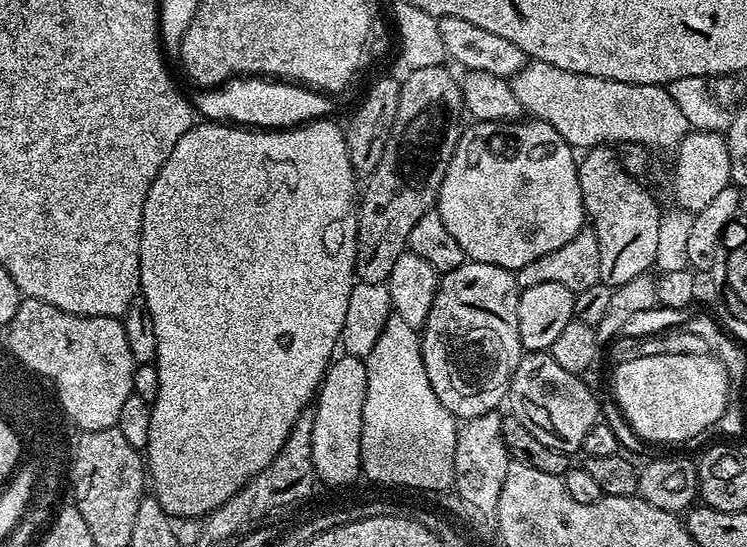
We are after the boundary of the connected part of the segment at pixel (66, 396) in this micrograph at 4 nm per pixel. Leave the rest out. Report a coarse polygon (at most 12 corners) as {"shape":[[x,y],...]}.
{"shape":[[21,299],[6,348],[115,428],[137,363],[114,316]]}

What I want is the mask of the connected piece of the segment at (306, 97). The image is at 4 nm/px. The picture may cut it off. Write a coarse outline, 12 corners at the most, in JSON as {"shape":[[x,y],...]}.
{"shape":[[233,78],[200,90],[205,121],[291,130],[331,117],[327,95]]}

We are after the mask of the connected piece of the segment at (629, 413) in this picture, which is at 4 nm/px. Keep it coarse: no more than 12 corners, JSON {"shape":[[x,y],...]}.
{"shape":[[711,354],[615,365],[612,388],[644,440],[680,444],[728,408]]}

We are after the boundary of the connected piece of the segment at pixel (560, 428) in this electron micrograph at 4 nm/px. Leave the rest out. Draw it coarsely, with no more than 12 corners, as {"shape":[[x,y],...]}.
{"shape":[[548,352],[521,355],[507,407],[538,442],[579,453],[595,394]]}

